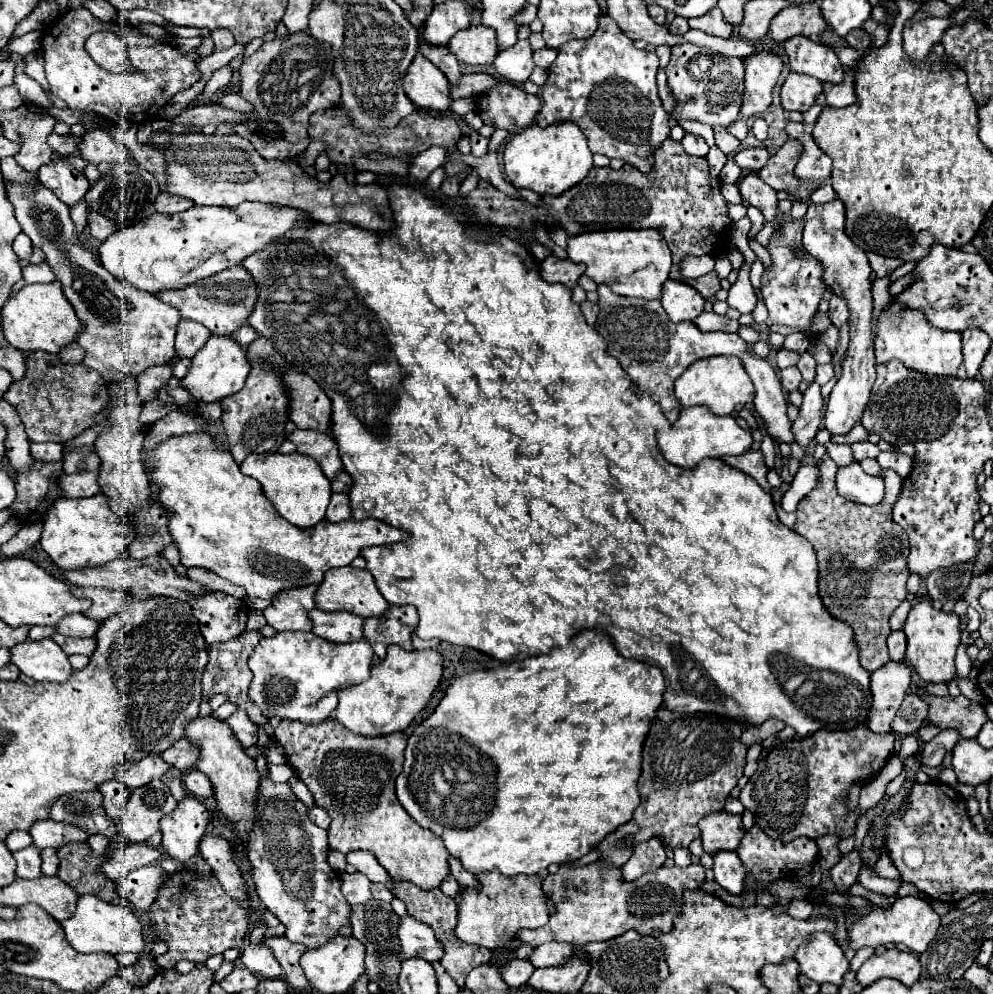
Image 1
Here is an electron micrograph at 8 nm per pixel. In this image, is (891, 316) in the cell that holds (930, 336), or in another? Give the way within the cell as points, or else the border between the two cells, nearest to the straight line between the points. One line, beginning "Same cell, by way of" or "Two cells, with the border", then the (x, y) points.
Same cell, by way of (898, 336)

